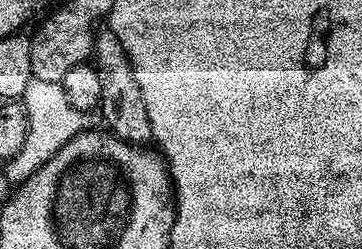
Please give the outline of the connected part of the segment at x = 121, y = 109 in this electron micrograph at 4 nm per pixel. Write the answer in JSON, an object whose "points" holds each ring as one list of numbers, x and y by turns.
{"points":[[108,26,96,33,93,41,95,67,101,79,101,102,99,113,105,119,104,127,121,140,134,146,145,146,153,140,151,118,147,118,147,106,143,102,143,90,139,82,135,82,135,74,127,54,123,50,123,42,115,38]]}

